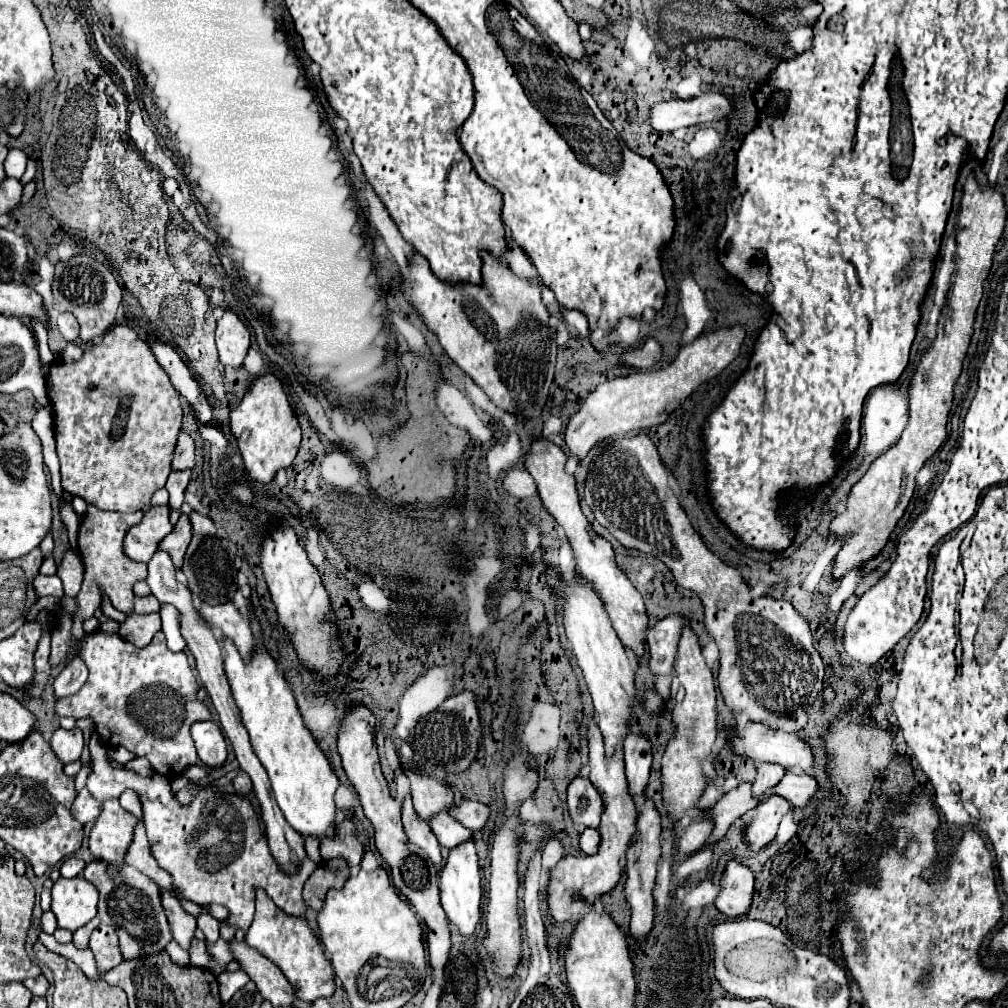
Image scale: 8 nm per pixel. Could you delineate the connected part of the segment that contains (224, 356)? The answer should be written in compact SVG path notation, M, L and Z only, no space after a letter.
M225 311L221 319L217 319L217 351L219 351L219 359L223 367L241 367L243 359L247 355L249 349L249 329L239 321L239 317L233 311Z

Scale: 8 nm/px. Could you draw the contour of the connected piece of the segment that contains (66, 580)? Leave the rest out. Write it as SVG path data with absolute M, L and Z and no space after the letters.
M67 551L63 557L57 575L62 580L64 594L76 597L83 582L84 567L79 554L75 551Z

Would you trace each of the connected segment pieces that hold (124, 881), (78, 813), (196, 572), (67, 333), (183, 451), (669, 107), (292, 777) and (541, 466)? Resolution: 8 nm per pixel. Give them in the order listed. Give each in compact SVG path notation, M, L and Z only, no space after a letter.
M105 861L89 863L83 871L83 877L97 887L99 905L97 915L87 925L73 931L73 945L77 949L87 949L91 931L101 923L115 927L123 959L133 959L139 957L141 953L161 953L165 949L165 945L171 941L171 929L161 909L161 897L157 893L159 887L149 877L145 877L143 873L129 865L121 865L115 875L109 875L109 865Z
M83 787L83 789L79 791L79 795L77 795L77 799L73 801L73 807L71 807L73 817L85 825L85 823L95 821L99 811L101 811L99 801L93 799L93 795L87 791L87 787Z
M195 511L189 517L191 517L191 525L193 525L193 539L187 547L185 561L181 567L181 571L187 577L189 591L209 605L221 605L221 603L233 601L233 595L237 593L237 571L235 571L229 551L225 551L225 547L221 545L215 523L207 517L201 517Z
M59 313L57 315L57 327L59 327L61 335L67 341L77 341L77 337L79 337L79 325L77 325L77 319L71 313Z
M181 431L177 447L175 447L175 453L173 453L171 469L183 471L183 469L193 469L193 465L195 465L195 445L193 445L193 439L185 431Z
M701 93L693 99L681 101L671 99L663 103L655 103L649 111L647 125L651 125L655 131L667 133L679 127L691 127L699 123L719 121L721 117L729 115L733 111L731 99L723 93Z
M231 639L223 641L223 649L225 677L229 681L233 701L241 713L241 723L249 733L251 747L269 775L271 789L283 817L305 837L321 839L333 835L337 815L333 795L339 787L339 779L307 729L293 691L285 675L277 669L277 661L269 651L261 651L259 647L253 649L249 661L243 661Z
M533 437L531 449L525 455L525 469L535 479L537 491L539 491L539 497L541 497L545 509L557 519L559 527L565 531L569 545L575 551L577 565L579 565L581 573L595 585L597 593L605 601L605 609L609 613L609 619L611 619L613 629L617 631L619 639L623 641L623 645L629 645L637 657L641 657L643 655L643 631L647 629L647 615L645 615L643 597L631 585L627 575L617 567L609 541L605 541L603 537L599 537L591 531L585 515L581 513L581 507L579 507L575 477L567 475L563 471L565 461L567 461L567 455L563 453L563 449L559 445L555 445L553 441L549 441L545 437Z

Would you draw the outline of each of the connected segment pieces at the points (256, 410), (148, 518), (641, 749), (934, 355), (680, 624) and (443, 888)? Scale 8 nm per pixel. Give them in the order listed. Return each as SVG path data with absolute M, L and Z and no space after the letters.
M265 373L249 383L245 397L231 411L231 429L239 441L239 453L243 457L249 483L251 479L269 483L277 469L289 467L293 463L301 443L301 427L297 415L281 387L281 381L273 373Z
M151 505L145 511L143 519L127 531L123 545L125 555L131 557L133 561L147 563L171 529L173 525L169 523L169 507Z
M629 733L625 737L625 769L629 781L629 793L633 797L641 797L645 793L645 785L651 769L651 741L647 735Z
M969 177L963 187L961 213L959 213L959 229L955 235L957 251L955 251L955 271L951 273L947 301L941 309L941 317L937 323L937 337L931 345L925 347L921 359L917 363L917 371L907 387L909 397L909 421L899 437L899 441L889 447L881 457L877 457L869 471L861 477L859 483L853 485L847 507L841 515L837 515L829 525L829 535L841 543L839 553L833 559L831 577L841 579L851 569L863 567L885 547L893 527L903 517L905 507L915 489L915 477L923 463L933 457L933 453L941 447L947 437L945 425L947 415L953 403L953 387L961 373L961 363L967 353L975 311L983 295L983 281L991 269L991 257L995 253L995 245L1005 227L1005 203L1003 195L995 187L979 187L975 177Z
M665 617L659 621L647 637L649 669L653 675L669 675L673 669L673 657L677 653L677 637L687 625L683 617Z
M473 839L459 843L457 847L449 849L449 857L439 871L439 891L441 891L441 907L447 913L449 921L459 927L465 937L475 937L475 927L481 919L481 877L477 865L477 851Z

